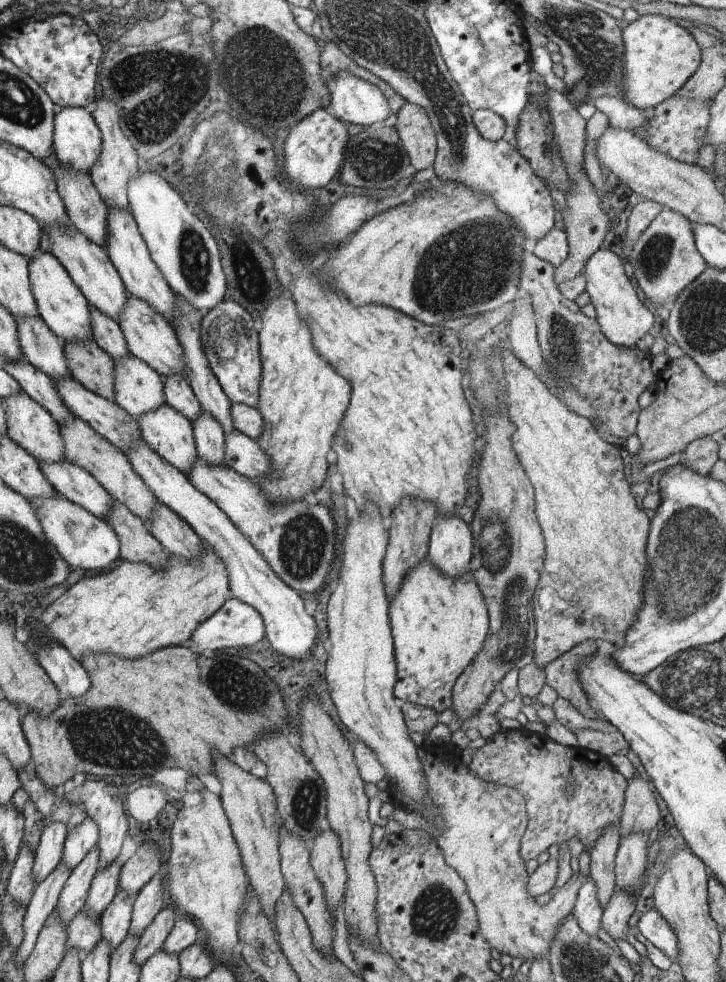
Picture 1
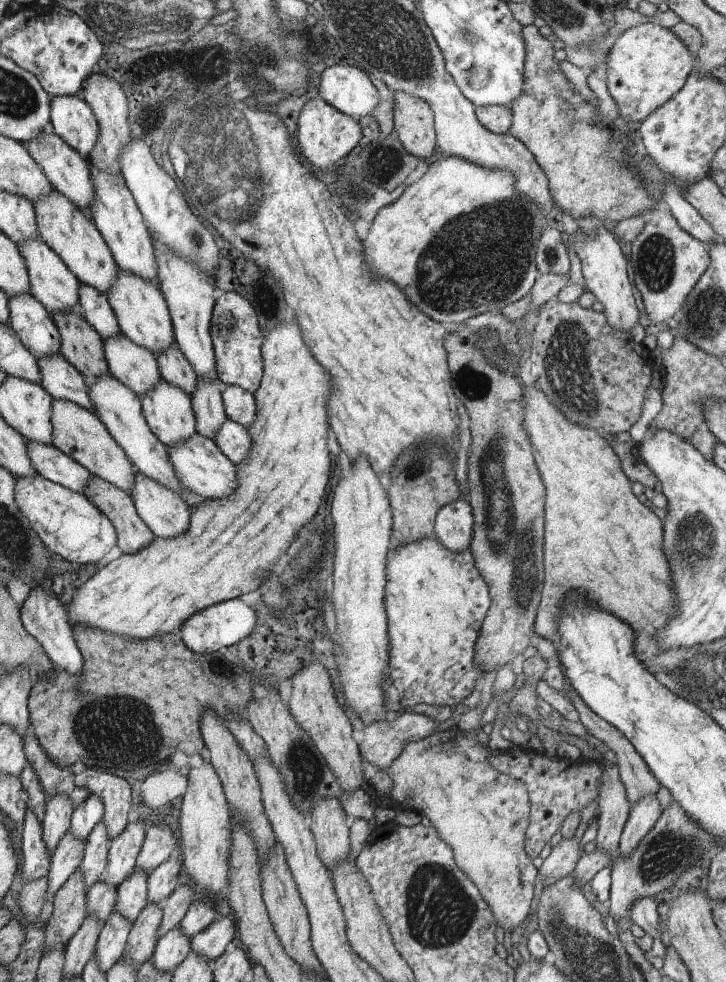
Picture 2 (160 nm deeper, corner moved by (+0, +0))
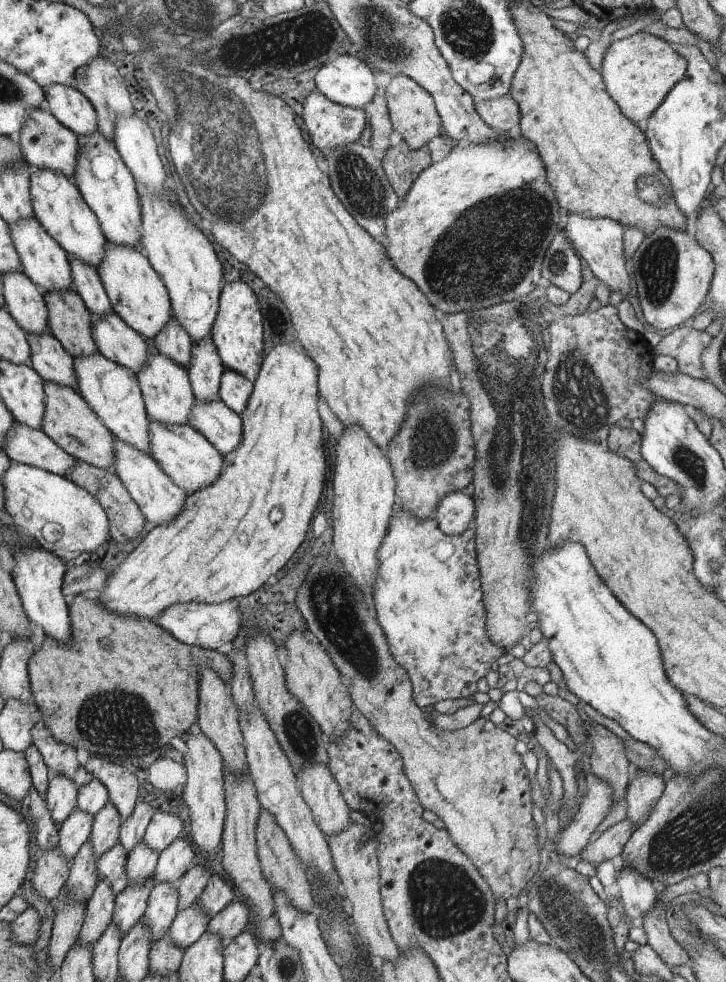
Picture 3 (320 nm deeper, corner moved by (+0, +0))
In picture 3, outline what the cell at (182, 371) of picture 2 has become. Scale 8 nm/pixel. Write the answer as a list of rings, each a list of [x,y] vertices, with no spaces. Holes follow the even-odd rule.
[[[172,314],[171,320],[155,336],[154,347],[163,355],[174,359],[177,363],[189,368],[191,358],[194,354],[189,332],[181,325],[181,322]]]

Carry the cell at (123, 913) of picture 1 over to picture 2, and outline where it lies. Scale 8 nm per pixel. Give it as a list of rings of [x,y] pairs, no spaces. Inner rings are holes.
[[[134,867],[132,872],[117,886],[115,909],[132,922],[147,905],[147,882],[149,876],[144,869]]]

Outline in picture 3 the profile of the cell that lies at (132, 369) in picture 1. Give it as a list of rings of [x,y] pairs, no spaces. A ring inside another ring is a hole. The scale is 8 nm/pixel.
[[[114,311],[94,317],[94,337],[100,354],[136,374],[143,368],[150,353],[148,340]]]

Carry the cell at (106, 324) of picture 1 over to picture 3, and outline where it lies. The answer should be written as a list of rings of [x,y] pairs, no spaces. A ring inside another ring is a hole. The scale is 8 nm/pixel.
[[[69,256],[72,273],[72,288],[80,294],[87,303],[93,317],[101,317],[113,311],[103,282],[97,268],[81,261],[75,256]]]

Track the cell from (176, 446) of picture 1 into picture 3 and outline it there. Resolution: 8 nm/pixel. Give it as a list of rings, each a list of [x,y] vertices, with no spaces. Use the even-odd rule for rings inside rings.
[[[148,340],[148,346],[150,353],[148,353],[147,361],[137,372],[139,386],[143,391],[143,399],[147,407],[147,415],[150,420],[154,419],[169,425],[186,424],[196,401],[189,368],[163,355],[154,347],[154,340]]]

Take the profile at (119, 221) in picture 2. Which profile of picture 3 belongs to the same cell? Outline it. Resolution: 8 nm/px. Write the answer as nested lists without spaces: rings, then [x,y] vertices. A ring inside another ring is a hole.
[[[99,130],[78,138],[78,156],[75,183],[83,193],[88,206],[95,211],[99,225],[108,241],[140,248],[139,228],[142,225],[142,204],[136,178],[123,161],[114,139],[106,138]]]

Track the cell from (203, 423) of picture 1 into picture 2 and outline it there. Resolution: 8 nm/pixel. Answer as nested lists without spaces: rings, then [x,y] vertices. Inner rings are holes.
[[[199,378],[199,385],[191,392],[196,430],[205,437],[211,438],[215,430],[226,420],[227,414],[223,405],[223,384],[218,379]]]

